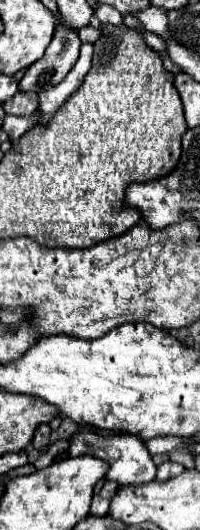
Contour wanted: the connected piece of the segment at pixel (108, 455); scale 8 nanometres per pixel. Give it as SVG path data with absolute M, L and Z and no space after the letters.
M82 423L78 429L70 435L70 447L68 453L74 455L94 455L110 465L106 479L116 481L120 485L140 485L148 483L152 477L156 477L156 465L152 461L152 455L148 453L146 443L142 439L132 439L132 435L100 435L96 433L96 427Z

